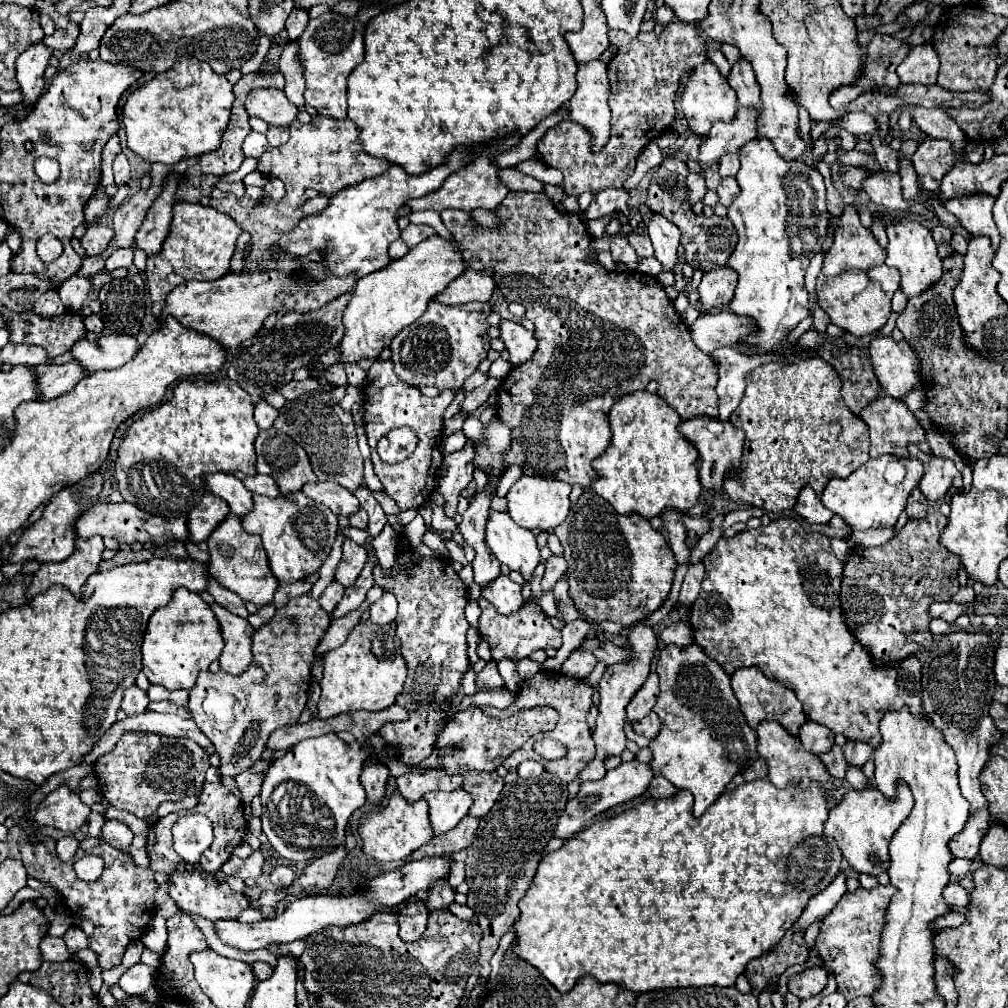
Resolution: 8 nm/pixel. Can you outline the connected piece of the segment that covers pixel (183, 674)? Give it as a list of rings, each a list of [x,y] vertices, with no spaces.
[[[177,588],[167,606],[157,608],[149,618],[149,626],[143,638],[143,672],[151,684],[159,684],[167,690],[189,690],[197,674],[207,670],[223,650],[223,638],[219,624],[207,602],[199,594],[185,588]]]

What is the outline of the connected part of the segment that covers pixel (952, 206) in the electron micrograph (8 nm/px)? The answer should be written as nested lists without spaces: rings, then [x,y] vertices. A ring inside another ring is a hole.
[[[971,194],[971,196],[953,196],[953,200],[943,200],[945,208],[955,214],[961,222],[961,226],[973,234],[973,236],[989,236],[993,248],[999,246],[999,232],[993,222],[993,196],[983,194]]]

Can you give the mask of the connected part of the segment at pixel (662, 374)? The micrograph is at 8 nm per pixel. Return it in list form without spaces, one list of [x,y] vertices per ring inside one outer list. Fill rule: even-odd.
[[[509,192],[507,198],[503,200],[503,204],[499,204],[499,216],[503,220],[503,226],[499,230],[477,230],[471,224],[471,218],[467,216],[467,212],[463,210],[445,210],[441,212],[441,220],[447,226],[447,230],[453,234],[453,238],[461,244],[463,248],[463,258],[465,262],[469,262],[469,266],[473,270],[483,270],[483,268],[491,268],[493,270],[493,280],[497,290],[505,296],[507,302],[519,302],[525,306],[527,310],[527,318],[535,324],[535,338],[537,338],[537,350],[535,356],[515,368],[511,368],[511,372],[507,374],[507,378],[503,378],[503,382],[497,388],[497,416],[499,420],[503,420],[503,424],[507,424],[513,432],[511,438],[511,446],[507,452],[503,452],[503,466],[509,468],[511,464],[519,464],[523,468],[523,474],[529,476],[543,476],[547,480],[563,480],[567,484],[581,484],[585,488],[591,486],[591,482],[595,480],[595,470],[591,466],[591,462],[607,448],[609,440],[611,440],[611,428],[609,428],[609,410],[611,406],[629,392],[635,390],[643,390],[645,384],[649,384],[651,380],[659,382],[659,390],[657,394],[679,412],[679,416],[683,420],[699,416],[699,414],[707,414],[707,416],[719,416],[717,414],[717,394],[715,394],[715,386],[717,386],[717,364],[715,360],[701,352],[699,348],[695,348],[695,344],[691,344],[691,334],[689,328],[685,326],[681,314],[675,310],[675,306],[671,308],[671,300],[667,298],[665,290],[655,282],[655,278],[651,276],[643,276],[639,272],[607,272],[605,268],[601,268],[599,264],[589,266],[585,262],[585,258],[591,254],[589,244],[591,244],[591,234],[587,232],[587,228],[583,226],[581,218],[577,214],[561,214],[557,212],[555,204],[547,198],[545,192]]]

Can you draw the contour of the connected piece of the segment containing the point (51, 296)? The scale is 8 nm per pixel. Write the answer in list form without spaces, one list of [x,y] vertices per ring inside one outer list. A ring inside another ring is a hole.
[[[47,290],[39,300],[35,300],[33,312],[39,316],[59,316],[65,312],[65,306],[55,290]]]

